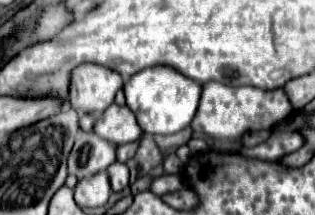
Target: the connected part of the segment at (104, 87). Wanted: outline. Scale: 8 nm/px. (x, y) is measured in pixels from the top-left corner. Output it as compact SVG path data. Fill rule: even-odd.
M80 65L72 73L70 107L88 115L104 113L112 103L116 93L122 89L122 77L104 69L102 65Z

